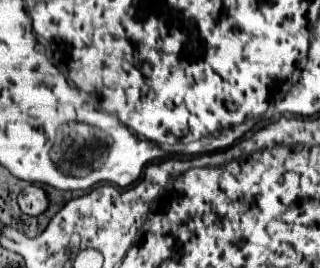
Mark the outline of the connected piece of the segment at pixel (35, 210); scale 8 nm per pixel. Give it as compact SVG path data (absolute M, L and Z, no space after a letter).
M30 184L30 186L26 186L18 194L18 204L20 204L20 210L24 214L28 214L28 216L40 216L48 208L48 196L46 196L46 192L40 186Z

